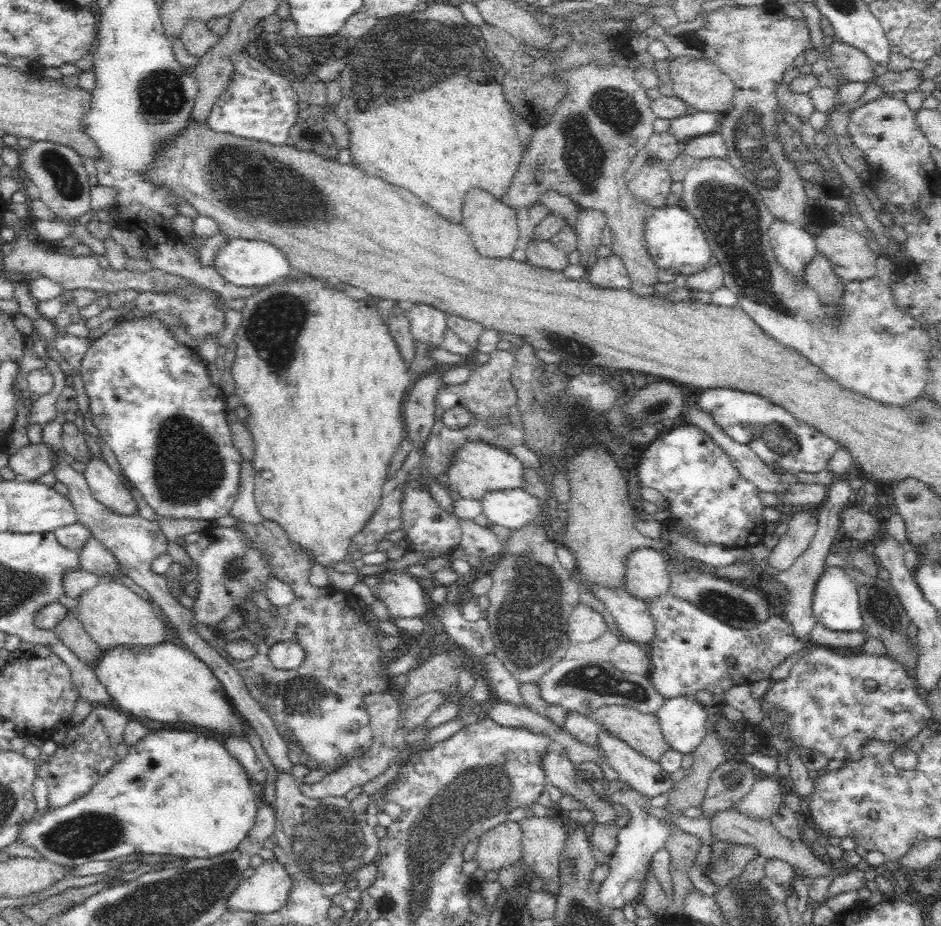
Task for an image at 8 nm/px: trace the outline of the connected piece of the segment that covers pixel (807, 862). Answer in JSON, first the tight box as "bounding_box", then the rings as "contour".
{"bounding_box":[708,807,830,879],"contour":[[[733,807],[720,812],[716,810],[716,812],[709,814],[708,819],[710,820],[710,825],[712,825],[712,835],[716,839],[722,839],[740,845],[749,844],[757,850],[758,855],[766,856],[768,859],[780,859],[791,864],[793,867],[802,868],[813,879],[830,874],[830,865],[824,859],[821,860],[814,856],[807,842],[803,839],[794,841],[784,839],[769,819],[752,819],[752,817],[748,817],[748,815]]]}

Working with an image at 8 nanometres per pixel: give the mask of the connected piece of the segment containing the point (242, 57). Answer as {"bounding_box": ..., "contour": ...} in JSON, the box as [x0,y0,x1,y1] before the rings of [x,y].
{"bounding_box":[207,52,299,144],"contour":[[[237,52],[231,58],[234,74],[230,84],[214,103],[207,118],[208,126],[220,133],[230,133],[242,138],[286,144],[290,129],[299,115],[298,97],[291,87],[292,79],[255,60],[250,54]]]}

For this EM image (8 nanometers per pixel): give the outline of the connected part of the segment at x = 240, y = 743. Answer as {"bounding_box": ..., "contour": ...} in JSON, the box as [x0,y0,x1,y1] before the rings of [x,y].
{"bounding_box":[224,733,267,784],"contour":[[[227,733],[224,738],[226,739],[224,740],[224,745],[228,753],[238,759],[242,767],[248,771],[248,776],[251,779],[254,778],[254,780],[258,780],[258,782],[264,784],[267,771],[262,766],[262,762],[257,759],[256,752],[254,752],[246,736]]]}

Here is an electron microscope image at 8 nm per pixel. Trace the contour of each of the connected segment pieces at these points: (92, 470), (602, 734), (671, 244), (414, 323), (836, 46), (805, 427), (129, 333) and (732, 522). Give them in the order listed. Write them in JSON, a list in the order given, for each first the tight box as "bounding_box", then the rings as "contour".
[{"bounding_box":[85,454,137,516],"contour":[[[90,454],[86,460],[85,479],[92,495],[109,510],[122,516],[136,515],[137,502],[120,476],[112,470],[102,456]]]},{"bounding_box":[599,725,675,799],"contour":[[[600,725],[599,731],[600,749],[608,759],[608,766],[618,774],[617,779],[628,782],[634,790],[650,799],[672,790],[675,782],[659,762],[645,758]]]},{"bounding_box":[644,203,712,276],"contour":[[[681,203],[673,206],[666,205],[651,211],[644,226],[644,241],[656,265],[660,269],[674,273],[675,276],[691,276],[701,272],[711,263],[712,251],[701,223]]]},{"bounding_box":[406,305,448,348],"contour":[[[409,305],[406,311],[410,333],[415,342],[422,342],[433,348],[440,348],[448,328],[448,314],[430,305]]]},{"bounding_box":[831,40,875,84],"contour":[[[834,40],[831,51],[832,63],[843,78],[865,84],[875,78],[875,66],[865,52],[838,40]]]},{"bounding_box":[695,387,840,475],"contour":[[[712,387],[700,392],[695,405],[698,405],[702,412],[708,413],[708,416],[712,417],[712,421],[733,441],[752,447],[752,450],[755,450],[755,453],[765,463],[773,466],[778,464],[780,468],[783,467],[790,474],[795,475],[798,472],[812,473],[824,470],[824,468],[827,468],[829,460],[840,447],[840,444],[832,440],[828,435],[822,434],[815,426],[794,418],[783,406],[759,394],[736,390],[732,387]]]},{"bounding_box":[79,316,244,520],"contour":[[[144,316],[120,322],[108,330],[104,336],[91,342],[90,349],[86,352],[82,365],[79,367],[83,383],[89,398],[92,420],[102,434],[106,444],[110,446],[117,458],[120,468],[127,480],[142,494],[144,500],[159,517],[172,519],[211,520],[228,516],[230,509],[239,493],[241,464],[244,458],[232,442],[230,424],[226,419],[227,399],[223,390],[210,381],[205,361],[200,351],[180,344],[173,336],[170,324],[164,323],[153,316]]]},{"bounding_box":[635,421,766,547],"contour":[[[679,421],[677,428],[662,432],[642,454],[635,474],[643,486],[656,489],[668,501],[670,515],[661,523],[694,537],[696,543],[747,547],[766,536],[759,489],[736,470],[730,455],[711,434],[697,426]]]}]

